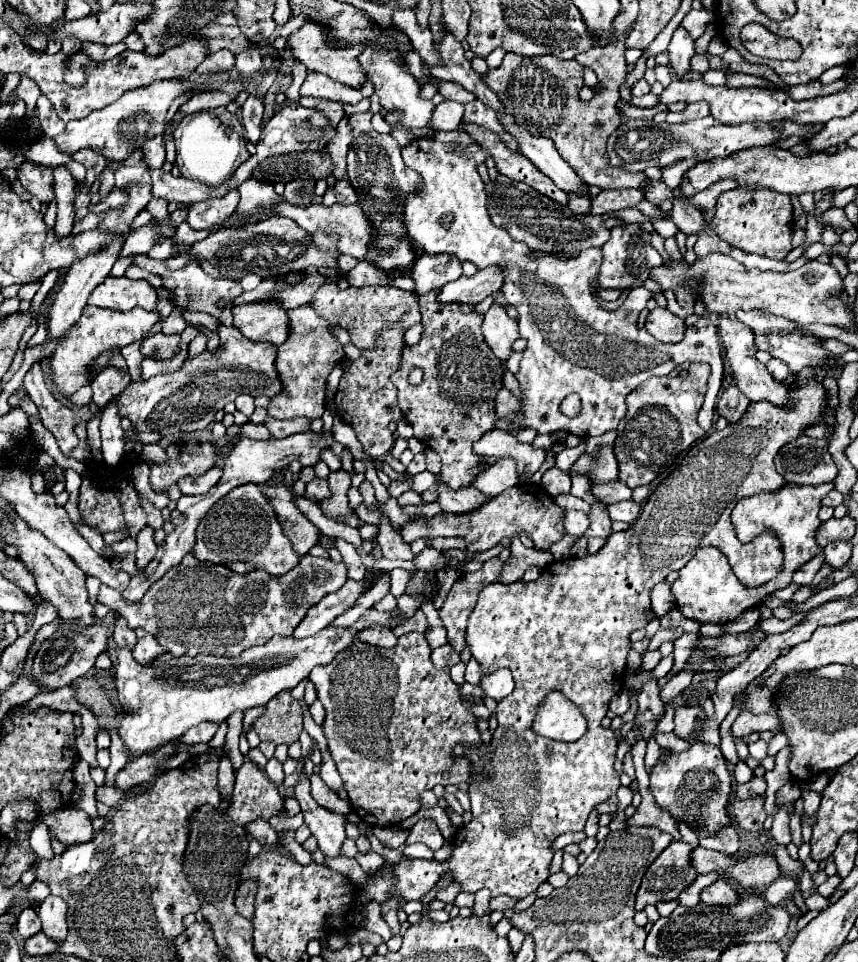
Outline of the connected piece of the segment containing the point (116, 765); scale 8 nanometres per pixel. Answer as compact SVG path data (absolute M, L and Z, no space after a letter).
M108 730L112 739L115 739L115 746L112 746L112 754L110 766L105 771L105 782L104 787L114 787L114 779L117 773L125 767L129 762L128 747L121 741L117 732Z

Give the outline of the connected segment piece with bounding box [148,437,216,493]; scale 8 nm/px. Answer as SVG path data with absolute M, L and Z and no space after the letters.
M184 437L180 441L174 441L172 445L168 445L166 451L168 451L168 457L170 457L166 463L160 463L160 465L148 463L150 465L150 485L158 493L164 493L166 489L178 485L178 481L184 479L184 477L204 475L216 463L216 445L212 441L196 441L192 437Z

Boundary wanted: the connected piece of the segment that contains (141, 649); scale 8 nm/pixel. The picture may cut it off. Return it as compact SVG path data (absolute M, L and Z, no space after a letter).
M140 627L135 629L135 632L138 641L136 647L132 649L132 655L134 655L134 659L136 659L138 663L148 665L148 663L152 663L152 659L156 659L158 655L164 653L164 647L154 639L154 635L146 633L146 631Z

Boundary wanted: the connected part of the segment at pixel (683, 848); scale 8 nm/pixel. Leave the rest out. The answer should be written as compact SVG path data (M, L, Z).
M672 841L662 855L648 867L640 891L636 895L636 909L658 901L674 901L678 895L690 887L698 873L692 867L694 847L684 841Z

